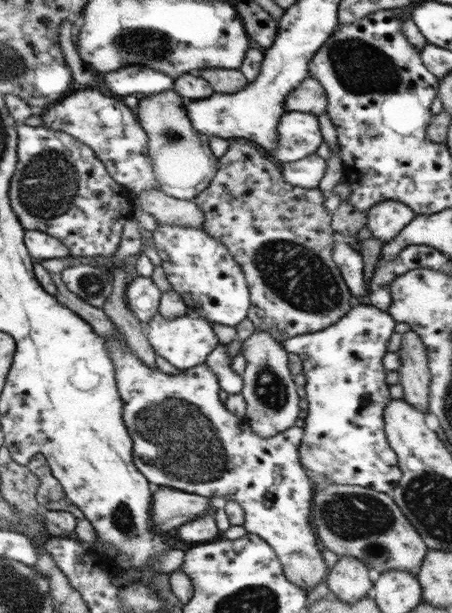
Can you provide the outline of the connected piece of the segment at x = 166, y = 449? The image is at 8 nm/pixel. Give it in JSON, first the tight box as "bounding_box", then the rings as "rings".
{"bounding_box":[105,337,328,592],"rings":[[[105,337],[105,345],[109,350],[109,355],[111,356],[114,368],[115,368],[115,379],[117,384],[118,392],[122,397],[123,407],[122,407],[122,420],[128,429],[128,434],[132,437],[133,440],[133,456],[134,456],[134,465],[138,468],[138,471],[142,472],[147,480],[151,483],[152,487],[172,487],[181,492],[186,492],[189,494],[196,494],[205,498],[224,498],[226,501],[236,501],[244,510],[245,520],[244,528],[246,531],[251,534],[256,534],[263,538],[276,553],[276,556],[281,560],[283,566],[288,566],[288,562],[294,558],[294,554],[298,552],[304,560],[310,562],[310,574],[294,574],[292,568],[286,570],[285,577],[292,582],[295,586],[300,586],[304,589],[305,592],[310,592],[316,584],[320,584],[320,581],[324,581],[327,577],[328,566],[324,562],[322,546],[318,542],[315,528],[312,527],[311,514],[312,514],[312,505],[314,502],[314,487],[310,484],[308,476],[300,463],[300,448],[299,444],[302,440],[304,431],[302,427],[291,426],[288,430],[271,436],[270,438],[260,438],[258,434],[252,434],[250,426],[240,420],[239,416],[234,416],[226,407],[225,404],[220,401],[218,397],[218,392],[220,392],[221,386],[218,384],[217,374],[212,372],[210,366],[206,363],[203,365],[194,366],[191,369],[180,371],[178,374],[167,374],[160,369],[149,367],[147,364],[144,364],[143,360],[140,360],[136,354],[134,354],[128,345],[121,343],[118,339],[108,339]]]}

